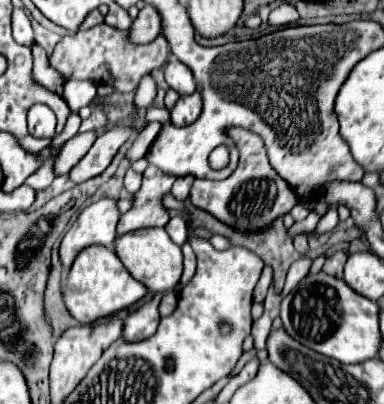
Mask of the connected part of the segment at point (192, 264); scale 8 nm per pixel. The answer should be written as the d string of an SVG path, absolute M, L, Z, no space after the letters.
M186 242L182 247L183 257L184 257L184 269L183 274L180 280L180 285L178 286L176 293L178 294L186 285L187 283L193 278L196 272L196 256L195 253L189 244Z

